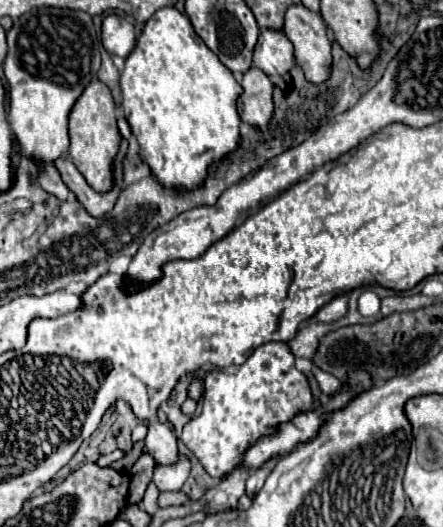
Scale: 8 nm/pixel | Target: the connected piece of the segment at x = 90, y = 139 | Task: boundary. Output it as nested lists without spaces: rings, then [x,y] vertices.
[[[94,79],[88,83],[70,113],[70,161],[78,167],[88,185],[98,193],[106,193],[114,187],[112,163],[116,159],[120,139],[122,137],[116,127],[112,93],[102,81]]]

